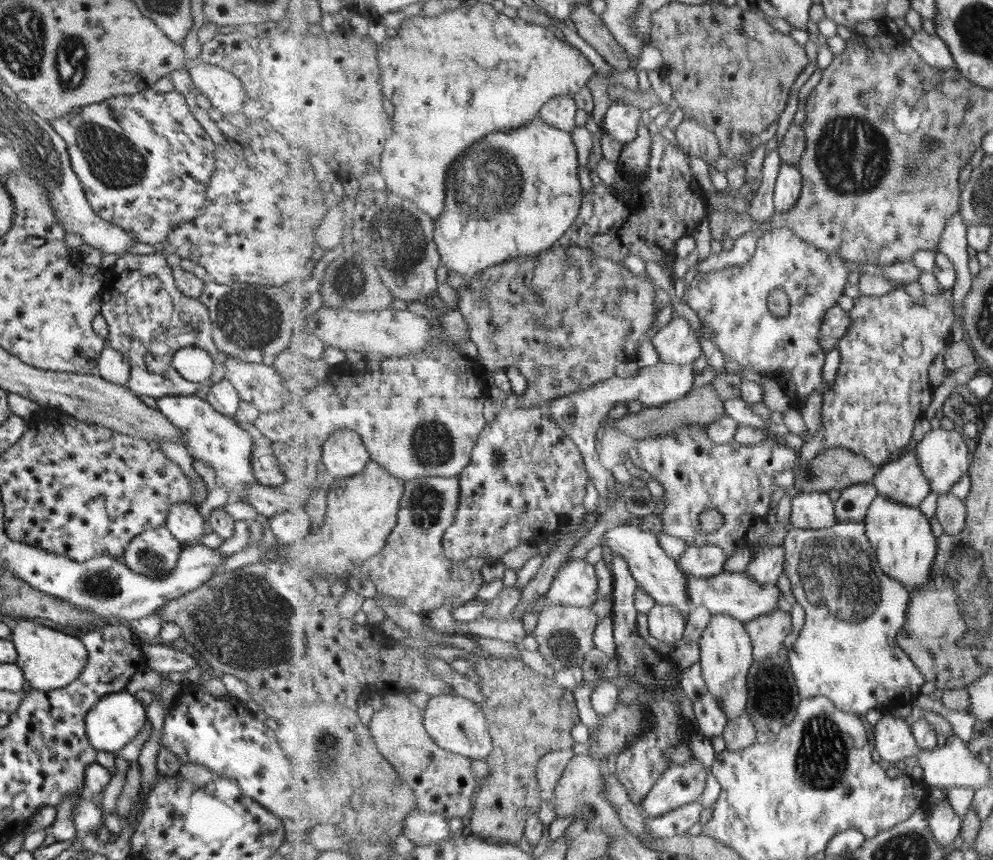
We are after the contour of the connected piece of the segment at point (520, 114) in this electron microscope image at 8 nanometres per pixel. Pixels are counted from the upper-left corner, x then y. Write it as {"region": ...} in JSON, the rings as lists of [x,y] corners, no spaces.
{"region":[[[477,2],[473,7],[462,4],[462,6],[447,10],[434,17],[426,17],[423,14],[413,17],[406,16],[400,27],[390,32],[386,39],[379,44],[378,61],[381,69],[381,84],[384,89],[384,98],[394,107],[392,125],[394,134],[388,138],[386,148],[383,153],[381,174],[386,181],[387,190],[393,193],[401,193],[403,197],[410,198],[417,202],[427,214],[431,214],[434,219],[439,218],[446,209],[446,198],[448,197],[448,177],[451,173],[452,165],[466,151],[477,142],[483,141],[489,133],[499,133],[504,130],[521,129],[523,126],[533,122],[541,113],[541,108],[549,103],[552,98],[561,95],[577,94],[595,74],[593,64],[567,41],[560,40],[555,36],[550,27],[543,26],[540,21],[530,23],[527,20],[515,17],[511,18],[502,11],[497,12],[493,4]]]}

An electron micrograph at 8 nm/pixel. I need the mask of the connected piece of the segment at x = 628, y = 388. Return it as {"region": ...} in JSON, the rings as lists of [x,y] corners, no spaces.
{"region":[[[658,362],[654,366],[647,366],[639,370],[638,376],[627,380],[616,376],[580,392],[565,393],[563,397],[549,402],[547,407],[551,410],[552,417],[556,419],[561,429],[571,436],[582,454],[585,455],[585,464],[586,469],[589,470],[589,476],[600,492],[600,496],[610,500],[609,507],[623,496],[623,490],[625,490],[627,484],[616,481],[611,475],[611,471],[607,470],[599,460],[599,454],[595,450],[595,442],[597,442],[597,430],[601,428],[601,422],[604,418],[607,418],[607,413],[615,408],[615,404],[625,404],[630,399],[639,400],[643,408],[648,409],[683,398],[693,390],[691,388],[693,388],[693,380],[695,380],[696,375],[694,365]]]}

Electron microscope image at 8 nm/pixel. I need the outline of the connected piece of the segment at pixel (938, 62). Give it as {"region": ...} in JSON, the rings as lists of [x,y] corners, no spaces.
{"region":[[[917,31],[909,37],[909,43],[932,67],[950,69],[956,66],[949,45],[937,34]]]}

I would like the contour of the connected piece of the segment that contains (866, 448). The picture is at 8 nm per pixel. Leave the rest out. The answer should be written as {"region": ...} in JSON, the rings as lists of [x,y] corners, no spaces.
{"region":[[[901,283],[896,286],[895,289],[881,297],[859,295],[856,300],[854,300],[854,307],[849,311],[853,324],[851,324],[849,332],[841,338],[841,342],[838,344],[838,350],[842,359],[840,360],[840,367],[838,368],[834,383],[835,387],[833,387],[831,391],[827,391],[823,394],[823,405],[821,407],[821,414],[823,416],[821,418],[822,429],[819,429],[812,435],[803,434],[803,447],[799,454],[799,465],[794,469],[789,468],[789,470],[783,470],[783,472],[775,474],[775,476],[773,476],[774,486],[789,488],[796,485],[795,474],[799,472],[800,468],[809,464],[809,462],[811,462],[819,453],[829,449],[840,447],[851,450],[855,454],[863,455],[865,458],[868,458],[875,466],[882,468],[885,464],[894,460],[893,454],[895,454],[895,452],[899,452],[899,450],[903,452],[903,448],[912,445],[911,440],[914,440],[914,431],[916,430],[915,424],[917,424],[917,420],[925,414],[925,410],[929,408],[929,404],[931,404],[931,400],[933,400],[933,386],[931,385],[931,382],[929,382],[929,368],[933,366],[935,358],[937,358],[942,352],[945,353],[948,346],[953,343],[952,329],[957,326],[957,318],[949,294],[945,293],[944,296],[941,296],[941,294],[934,296],[923,292],[922,297],[920,298],[921,300],[923,299],[923,303],[922,305],[918,305],[916,302],[917,300],[912,298],[911,291],[913,291],[913,289],[910,286]]]}

